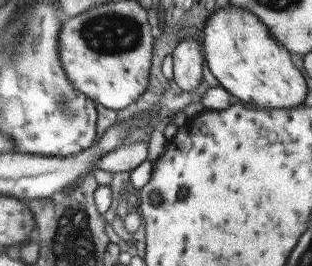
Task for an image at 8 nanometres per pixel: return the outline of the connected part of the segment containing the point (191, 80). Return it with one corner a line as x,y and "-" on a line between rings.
186,38
174,46
171,53
173,80
182,92
198,87
202,77
202,52
194,38

